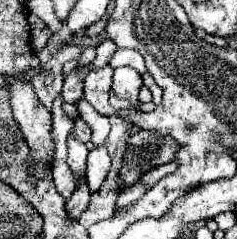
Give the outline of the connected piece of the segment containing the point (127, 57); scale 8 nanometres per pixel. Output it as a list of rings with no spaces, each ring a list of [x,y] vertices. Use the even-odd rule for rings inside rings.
[[[118,50],[118,52],[112,56],[110,66],[112,66],[112,68],[130,66],[130,68],[138,70],[140,74],[144,74],[144,72],[146,72],[146,68],[144,68],[144,58],[142,58],[136,50]]]

